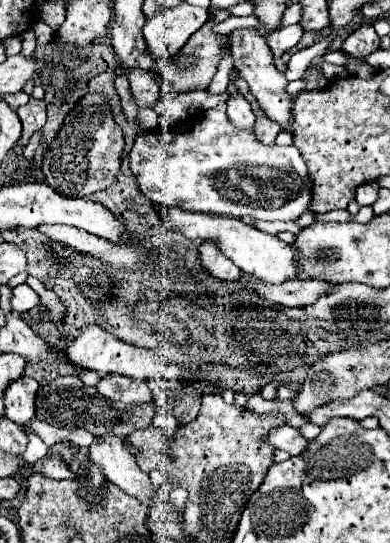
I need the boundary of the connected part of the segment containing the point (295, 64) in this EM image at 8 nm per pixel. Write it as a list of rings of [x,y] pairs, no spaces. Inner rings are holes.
[[[325,39],[325,41],[319,41],[319,43],[311,45],[311,47],[307,47],[307,49],[297,51],[297,53],[289,59],[289,63],[287,63],[287,69],[285,69],[287,81],[301,79],[301,77],[305,75],[305,69],[311,65],[311,61],[313,61],[313,59],[319,59],[321,55],[325,55],[327,49],[329,49],[329,45],[331,45],[331,41]]]

